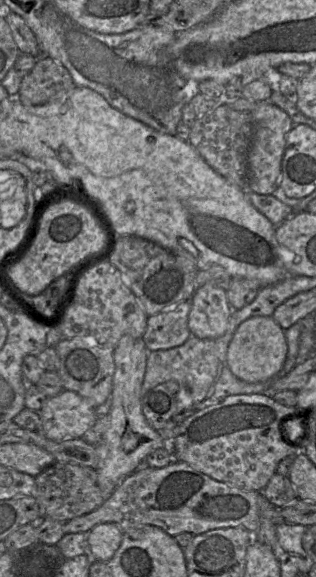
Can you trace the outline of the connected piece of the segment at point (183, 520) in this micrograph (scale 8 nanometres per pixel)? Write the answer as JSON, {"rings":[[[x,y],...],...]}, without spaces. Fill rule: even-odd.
{"rings":[[[174,460],[162,468],[152,468],[149,466],[138,468],[135,472],[121,480],[111,496],[98,508],[64,523],[64,533],[88,533],[98,524],[114,523],[123,533],[130,529],[152,525],[159,527],[173,537],[181,532],[198,535],[212,529],[226,527],[244,527],[253,534],[258,530],[262,517],[270,519],[275,524],[284,522],[280,509],[267,500],[262,492],[247,491],[217,481],[205,473],[196,470],[188,463]]]}

